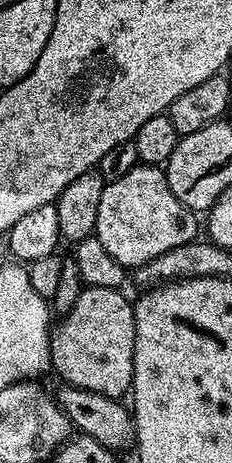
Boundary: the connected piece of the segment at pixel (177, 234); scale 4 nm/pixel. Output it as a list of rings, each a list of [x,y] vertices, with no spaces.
[[[139,165],[132,169],[132,173],[124,173],[124,177],[109,180],[100,197],[100,210],[96,212],[94,234],[98,236],[100,245],[120,261],[120,265],[133,269],[160,257],[160,253],[168,253],[168,249],[176,249],[176,245],[195,242],[194,235],[200,231],[200,219],[195,212],[190,211],[172,193],[166,180],[166,172],[158,165]]]

